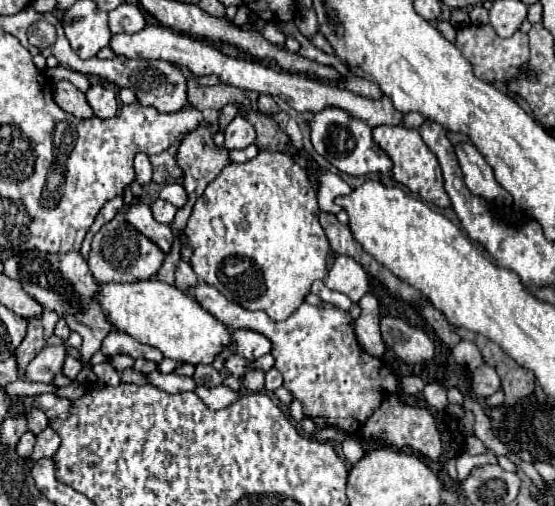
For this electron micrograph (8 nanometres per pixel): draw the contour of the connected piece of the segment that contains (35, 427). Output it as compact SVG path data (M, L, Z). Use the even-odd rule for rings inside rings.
M33 409L31 417L27 419L27 429L29 429L33 435L39 435L39 433L47 427L47 423L49 423L49 419L45 417L45 413L41 413L39 409Z

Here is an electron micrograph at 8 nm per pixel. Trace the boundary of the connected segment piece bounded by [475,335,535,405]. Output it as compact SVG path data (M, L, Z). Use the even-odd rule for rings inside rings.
M475 335L475 345L479 347L485 365L493 367L503 383L505 405L515 405L519 399L533 393L535 377L529 369L517 365L509 355L505 355L497 345L493 345L487 337Z

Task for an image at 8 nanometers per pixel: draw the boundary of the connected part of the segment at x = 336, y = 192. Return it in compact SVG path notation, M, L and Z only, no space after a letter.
M317 171L317 179L319 179L319 191L317 191L319 209L333 213L333 215L339 213L343 207L339 207L335 199L349 195L353 189L339 175L331 171Z

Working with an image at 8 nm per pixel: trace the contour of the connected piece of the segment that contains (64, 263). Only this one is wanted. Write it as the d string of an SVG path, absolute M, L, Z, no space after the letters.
M19 253L17 257L11 257L5 265L5 275L11 279L17 279L23 289L35 297L47 311L55 311L59 317L67 321L67 327L71 331L77 331L83 337L83 345L79 349L83 367L89 369L91 357L101 349L101 341L111 333L117 331L117 327L107 319L107 313L101 309L101 305L95 301L95 295L101 291L99 283L91 275L87 261L81 253Z

